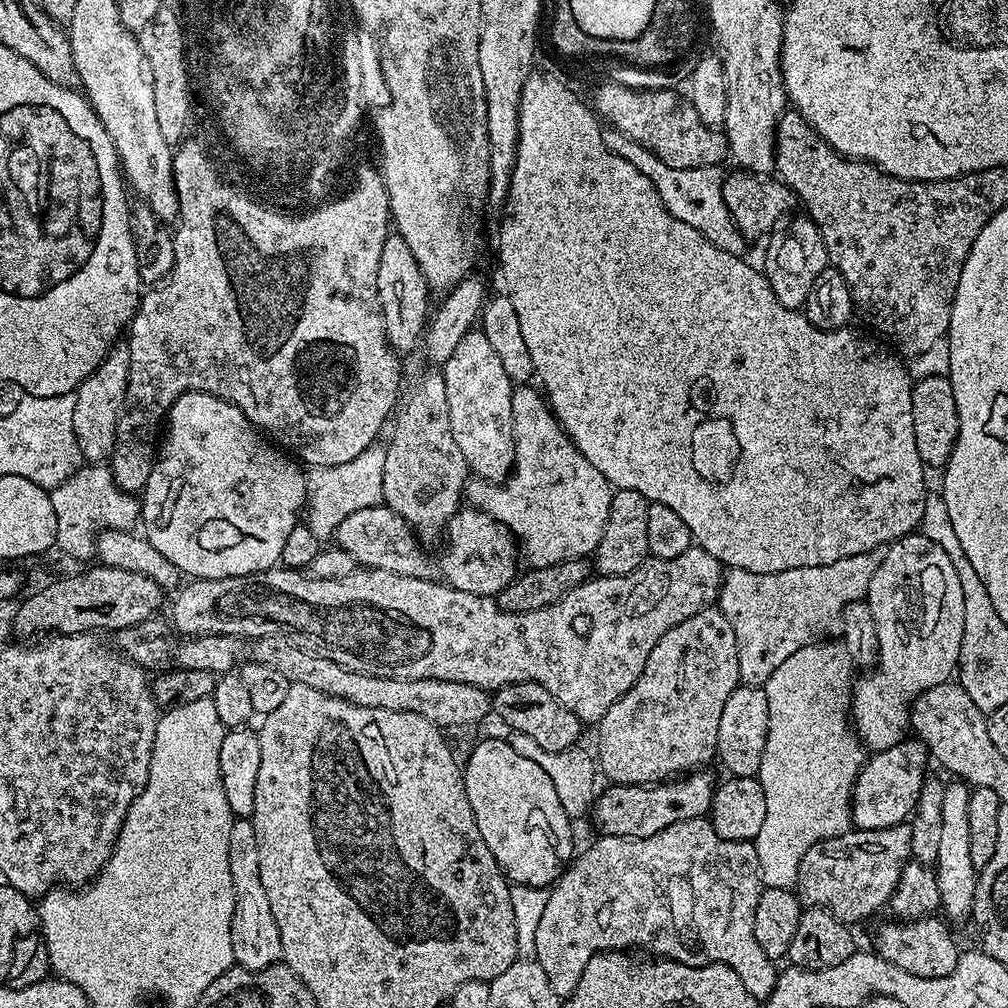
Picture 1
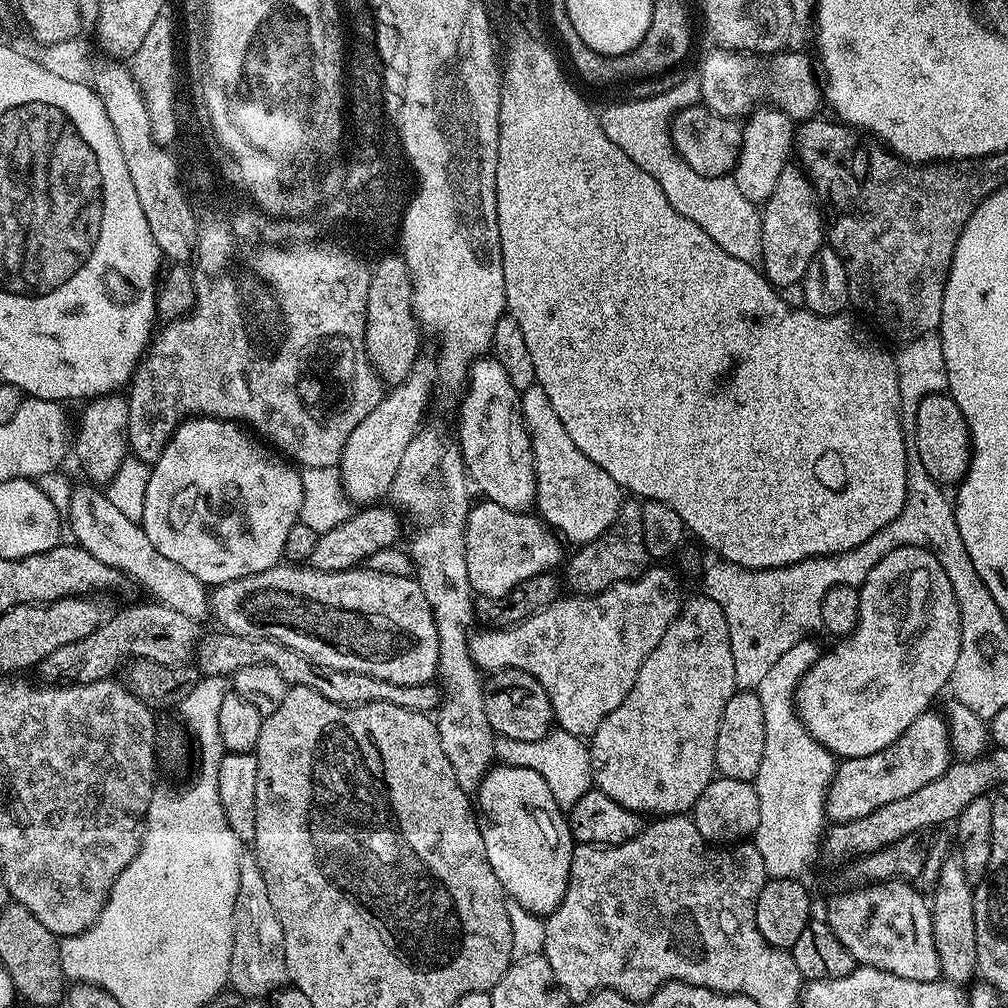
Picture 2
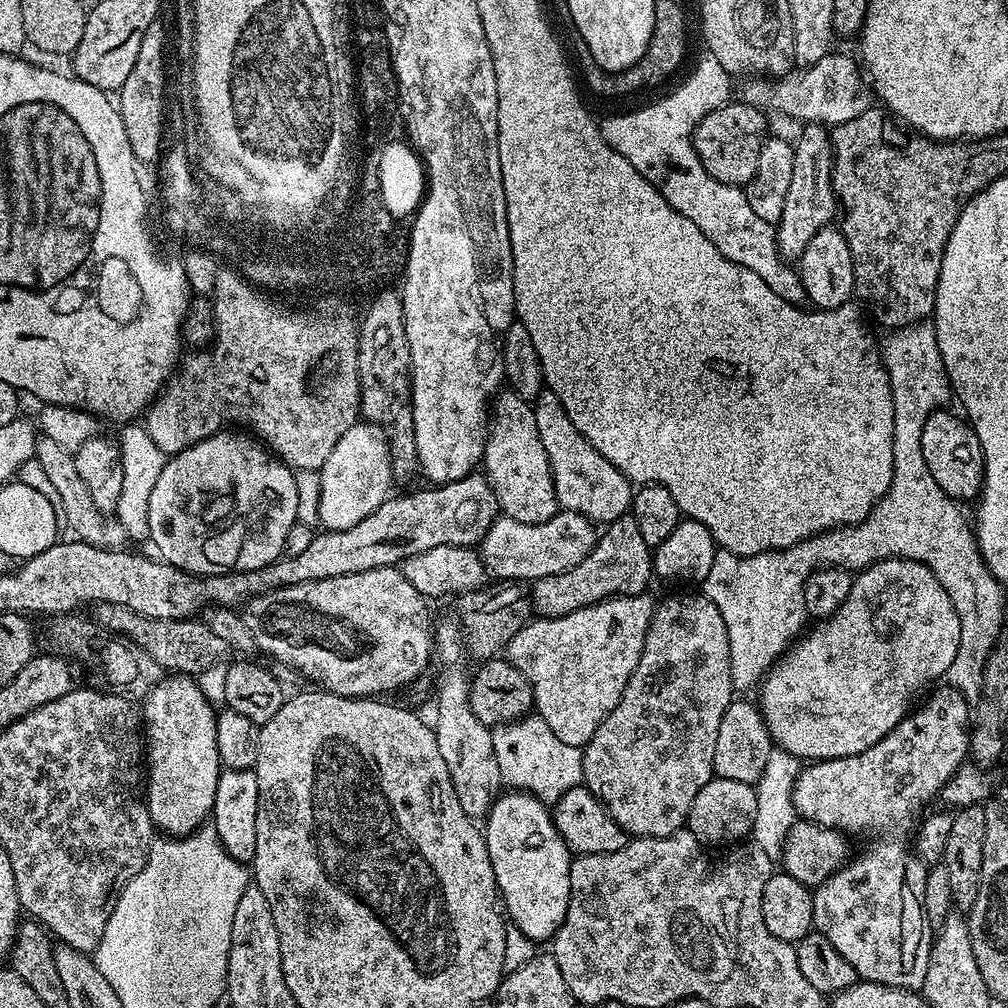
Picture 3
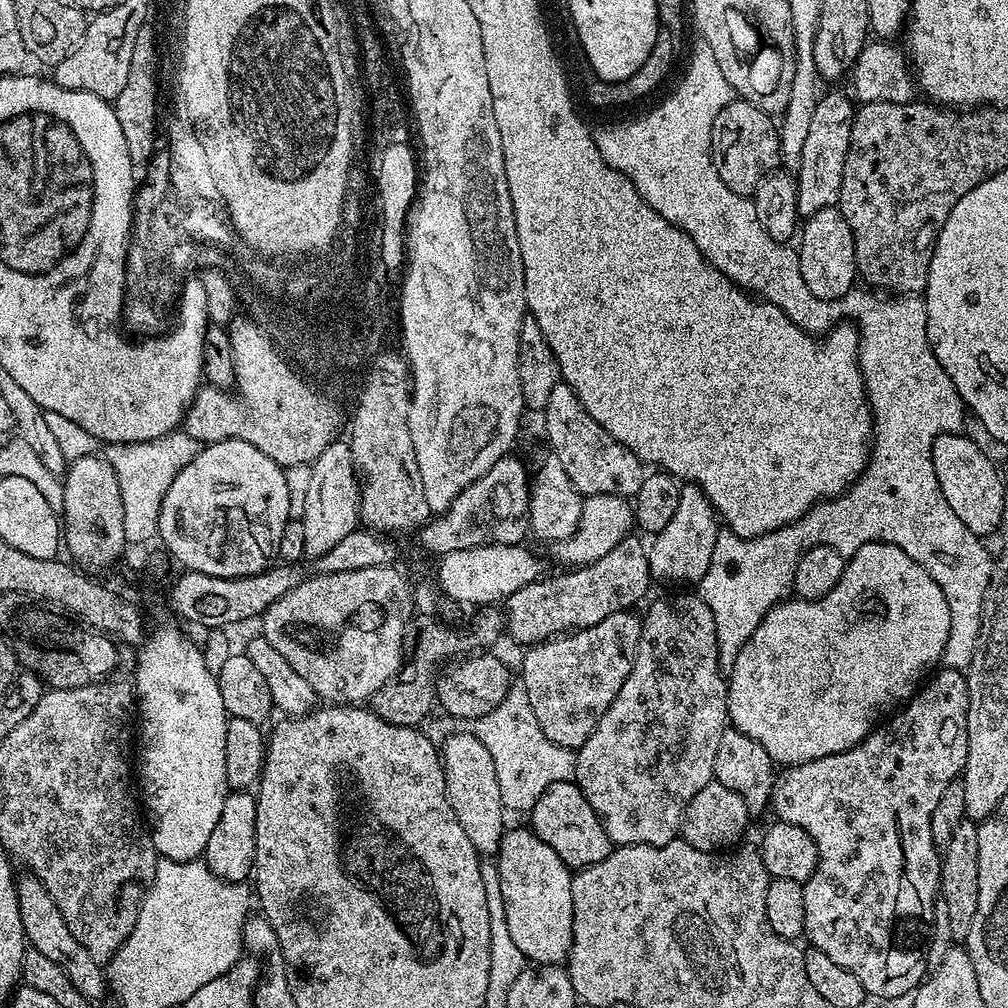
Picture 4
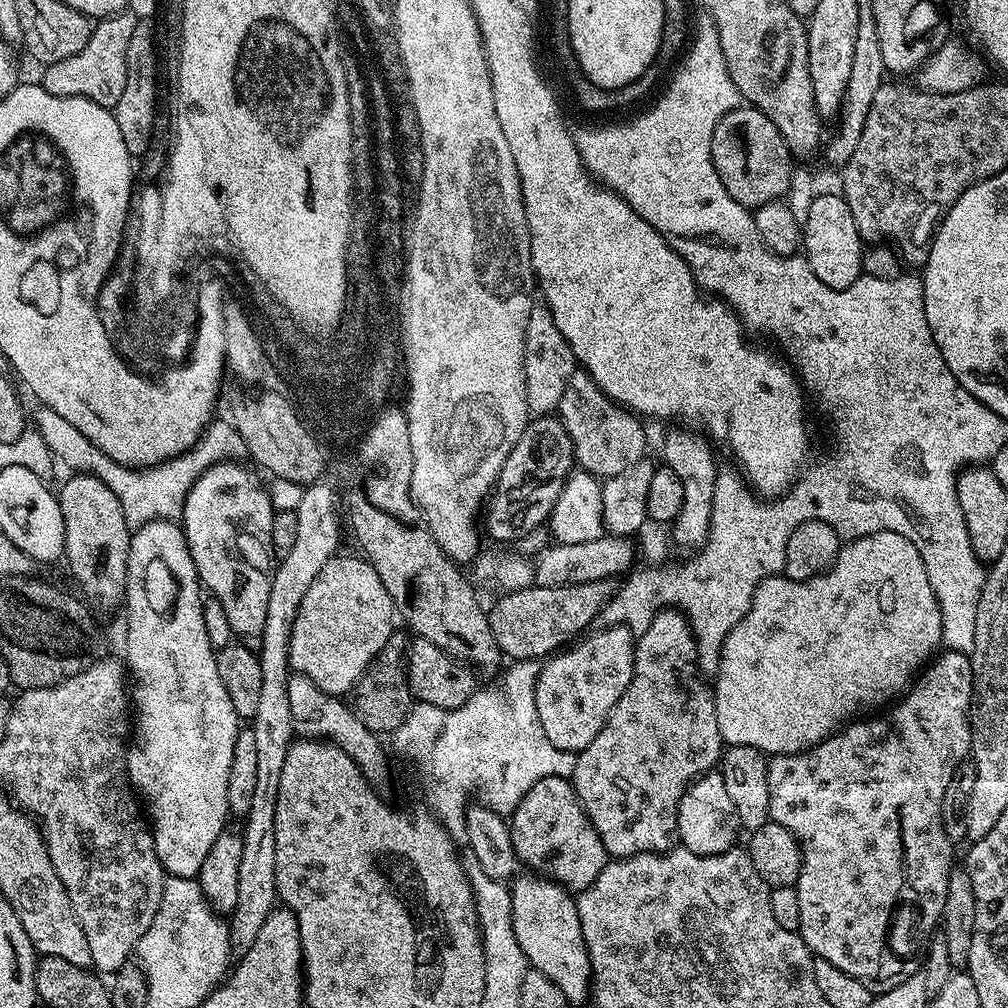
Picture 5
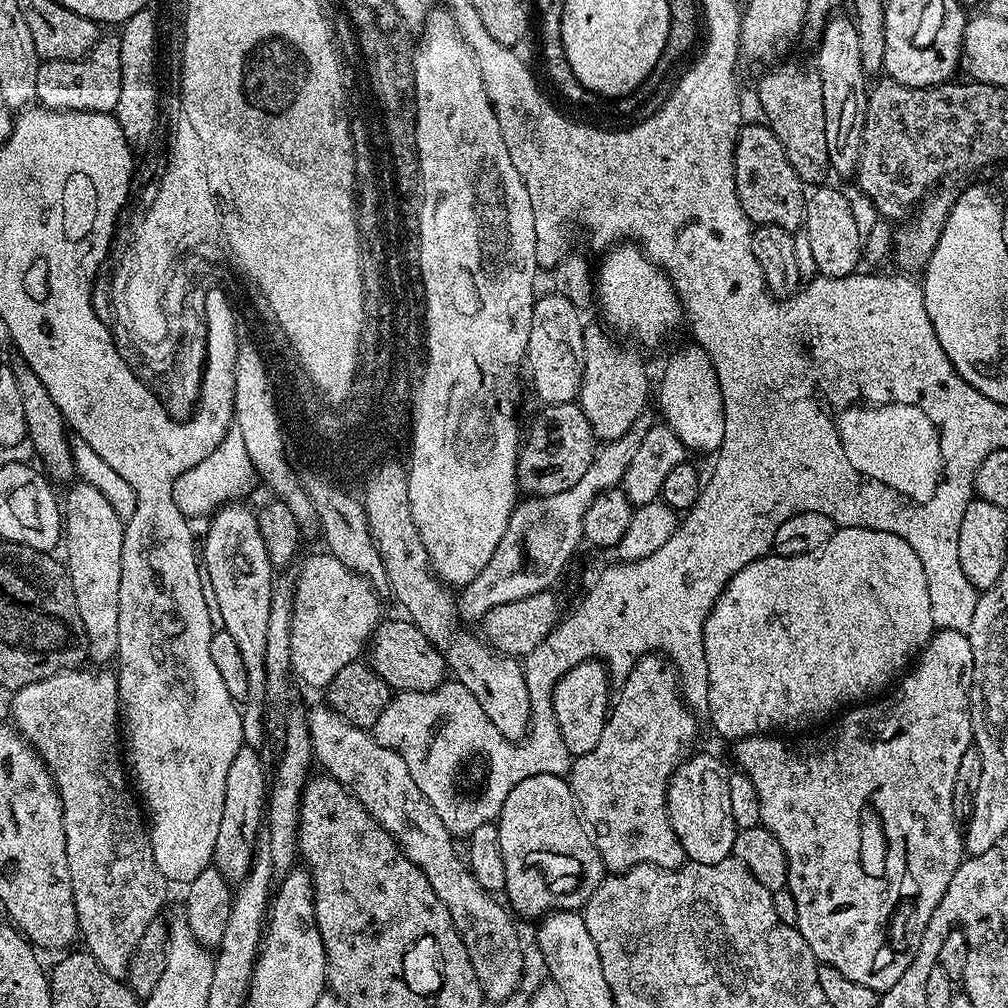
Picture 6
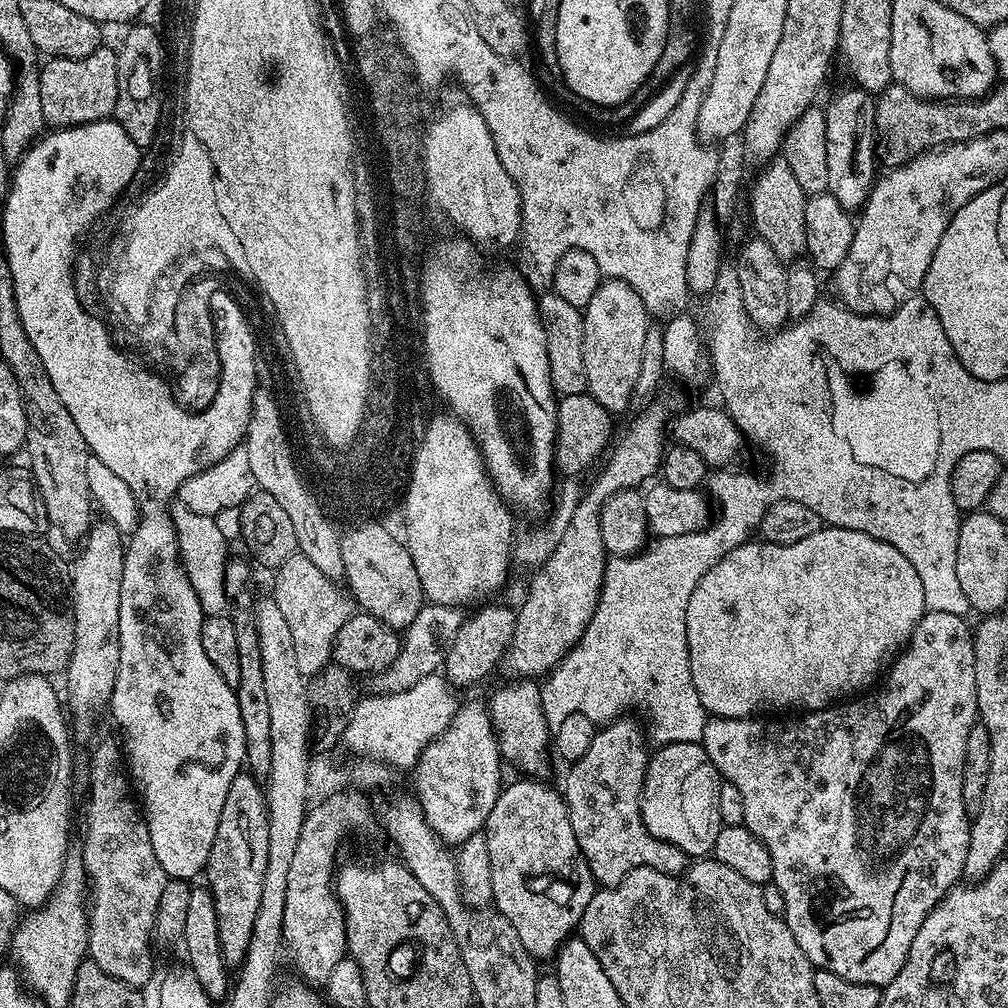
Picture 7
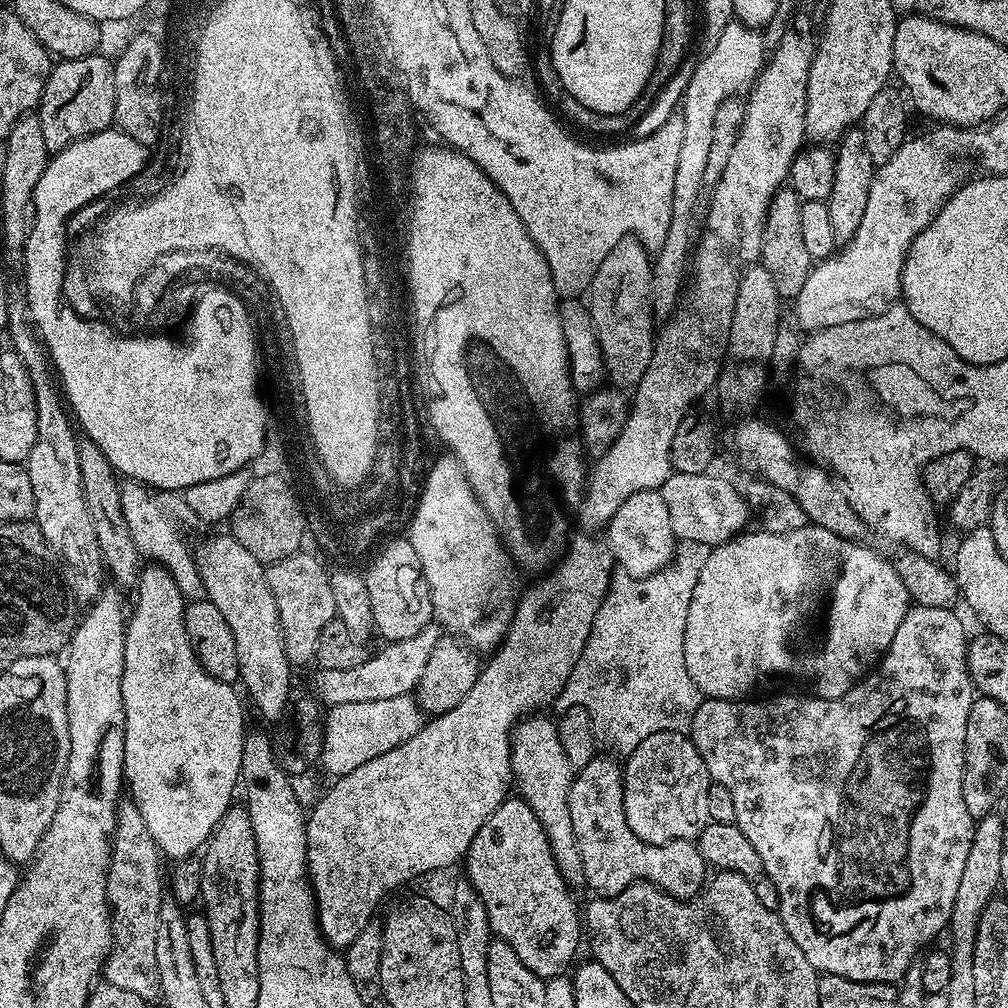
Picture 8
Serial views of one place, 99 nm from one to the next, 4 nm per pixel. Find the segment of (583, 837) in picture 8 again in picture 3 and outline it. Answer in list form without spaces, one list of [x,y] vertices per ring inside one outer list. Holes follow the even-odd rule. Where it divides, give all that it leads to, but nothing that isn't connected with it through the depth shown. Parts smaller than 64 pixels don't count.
[[[684,592],[681,596],[668,596],[657,603],[652,609],[652,621],[646,634],[646,642],[642,654],[638,658],[638,666],[634,666],[634,674],[630,674],[630,682],[614,710],[598,726],[594,738],[585,744],[584,753],[584,782],[583,787],[589,788],[593,794],[600,797],[600,803],[612,815],[614,822],[622,826],[629,837],[638,836],[669,836],[681,831],[687,825],[690,806],[694,806],[694,798],[698,798],[698,790],[706,786],[706,782],[714,779],[714,742],[718,742],[718,722],[734,699],[734,689],[730,678],[730,644],[726,638],[726,622],[722,622],[722,614],[718,614],[718,606],[710,602],[702,594],[696,596],[692,592]]]

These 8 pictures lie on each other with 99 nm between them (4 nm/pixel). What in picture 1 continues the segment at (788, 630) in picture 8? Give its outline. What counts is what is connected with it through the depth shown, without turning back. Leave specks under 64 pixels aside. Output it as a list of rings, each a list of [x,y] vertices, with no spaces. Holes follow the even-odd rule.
[[[923,534],[903,536],[901,540],[887,545],[878,570],[874,570],[874,578],[870,578],[866,602],[870,606],[870,614],[874,614],[878,667],[853,683],[850,689],[850,723],[860,743],[869,753],[874,753],[902,742],[909,735],[910,709],[916,697],[930,690],[930,686],[946,684],[953,679],[960,662],[964,633],[962,582],[958,582],[958,570],[954,570],[954,562],[950,562],[942,546],[930,542],[930,538]]]

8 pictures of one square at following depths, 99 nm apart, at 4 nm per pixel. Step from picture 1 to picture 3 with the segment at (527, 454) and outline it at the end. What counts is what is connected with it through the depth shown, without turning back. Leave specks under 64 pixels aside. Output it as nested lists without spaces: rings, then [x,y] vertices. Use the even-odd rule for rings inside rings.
[[[543,391],[534,401],[538,438],[546,450],[550,470],[554,478],[556,502],[561,509],[577,512],[600,526],[607,526],[619,516],[625,515],[632,507],[634,485],[614,467],[590,442],[586,442],[579,430],[570,422],[562,402],[550,391]],[[600,523],[600,524],[599,524]]]

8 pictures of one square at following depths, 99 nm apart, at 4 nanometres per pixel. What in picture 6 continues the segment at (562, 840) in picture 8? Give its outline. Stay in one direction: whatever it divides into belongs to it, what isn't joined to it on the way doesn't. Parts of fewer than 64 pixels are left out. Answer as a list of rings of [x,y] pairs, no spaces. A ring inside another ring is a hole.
[[[423,544],[416,548],[416,556],[412,556],[412,548],[404,548],[404,552],[408,552],[408,556],[383,558],[390,592],[396,595],[397,602],[408,611],[405,612],[407,619],[416,624],[430,643],[443,652],[451,675],[452,672],[456,675],[453,676],[455,683],[466,686],[466,690],[478,698],[478,706],[482,706],[486,718],[494,722],[494,730],[498,730],[498,734],[507,740],[523,741],[530,726],[530,694],[526,691],[523,663],[517,657],[504,656],[496,651],[479,635],[476,637],[472,630],[452,632],[457,599],[453,589],[432,571]]]

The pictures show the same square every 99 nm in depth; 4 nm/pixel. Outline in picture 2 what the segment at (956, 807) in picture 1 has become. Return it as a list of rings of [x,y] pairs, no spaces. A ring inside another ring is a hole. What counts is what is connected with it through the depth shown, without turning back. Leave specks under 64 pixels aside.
[[[945,859],[938,882],[931,889],[932,933],[938,950],[943,979],[961,986],[967,985],[976,972],[976,927],[974,926],[974,886],[966,878],[959,859]]]

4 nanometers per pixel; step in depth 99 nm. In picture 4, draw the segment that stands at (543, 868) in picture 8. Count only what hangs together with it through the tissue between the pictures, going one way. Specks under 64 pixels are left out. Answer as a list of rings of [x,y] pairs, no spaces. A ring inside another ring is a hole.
[[[572,780],[558,782],[547,788],[532,807],[530,819],[532,831],[552,847],[554,854],[558,854],[558,858],[562,858],[570,870],[594,866],[594,862],[602,862],[602,858],[614,851],[612,839],[606,834],[598,814],[594,814],[594,806],[586,802],[582,790]]]

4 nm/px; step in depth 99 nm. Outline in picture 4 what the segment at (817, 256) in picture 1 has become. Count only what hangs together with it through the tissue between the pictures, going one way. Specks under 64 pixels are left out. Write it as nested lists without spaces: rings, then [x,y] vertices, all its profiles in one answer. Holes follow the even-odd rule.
[[[840,92],[821,95],[820,101],[814,106],[814,115],[810,121],[810,131],[806,143],[802,145],[802,162],[800,169],[794,174],[796,181],[796,201],[801,217],[807,218],[823,208],[835,208],[840,203],[842,190],[842,174],[846,166],[846,154],[850,150],[850,134],[852,133],[852,118],[854,115],[854,100],[851,95],[843,96]]]

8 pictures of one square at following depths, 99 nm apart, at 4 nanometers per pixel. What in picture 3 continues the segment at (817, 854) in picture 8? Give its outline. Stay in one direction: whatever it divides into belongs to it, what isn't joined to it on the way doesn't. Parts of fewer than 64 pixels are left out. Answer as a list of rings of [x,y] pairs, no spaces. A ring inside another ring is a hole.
[[[937,687],[923,703],[913,707],[904,720],[898,722],[898,726],[894,726],[886,738],[874,742],[870,750],[833,760],[805,763],[792,791],[797,817],[834,828],[841,834],[869,832],[876,836],[876,840],[870,841],[857,856],[855,853],[834,874],[830,874],[826,882],[815,888],[812,893],[812,926],[831,942],[834,950],[838,950],[838,954],[842,954],[850,966],[854,966],[860,980],[891,988],[923,989],[928,965],[926,936],[924,940],[924,903],[920,900],[922,886],[926,886],[928,868],[910,847],[909,837],[908,840],[904,837],[908,832],[908,823],[917,819],[916,811],[927,800],[935,801],[939,797],[948,779],[970,756],[969,701],[957,688],[943,687]]]

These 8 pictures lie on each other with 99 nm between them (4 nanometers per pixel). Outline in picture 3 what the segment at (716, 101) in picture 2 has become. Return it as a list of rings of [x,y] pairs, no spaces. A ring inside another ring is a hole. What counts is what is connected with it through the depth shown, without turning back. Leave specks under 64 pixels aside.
[[[830,54],[814,62],[814,66],[809,68],[797,67],[795,70],[789,70],[785,76],[773,79],[771,82],[764,78],[745,79],[748,81],[744,84],[743,103],[752,104],[761,110],[773,108],[774,111],[781,112],[792,120],[825,126],[845,124],[858,118],[858,114],[873,107],[873,97],[867,91],[864,93],[860,89],[861,65],[848,56],[836,55]]]

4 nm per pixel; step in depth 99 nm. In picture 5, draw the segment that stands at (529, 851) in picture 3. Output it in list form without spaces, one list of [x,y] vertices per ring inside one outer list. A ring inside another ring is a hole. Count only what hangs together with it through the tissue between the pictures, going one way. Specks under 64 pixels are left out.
[[[539,874],[517,875],[511,881],[510,889],[513,900],[513,930],[518,945],[522,948],[525,958],[535,971],[546,974],[562,994],[566,994],[569,1005],[576,1006],[589,999],[592,990],[592,967],[590,954],[586,950],[586,942],[582,938],[582,922],[578,922],[578,910],[573,893],[555,880]]]

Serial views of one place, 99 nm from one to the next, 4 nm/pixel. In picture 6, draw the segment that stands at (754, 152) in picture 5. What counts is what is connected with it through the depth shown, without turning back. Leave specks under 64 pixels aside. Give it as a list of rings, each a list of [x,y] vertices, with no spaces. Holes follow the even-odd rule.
[[[745,123],[736,136],[733,158],[738,202],[742,202],[742,210],[753,225],[782,226],[782,230],[793,233],[804,222],[806,185],[794,174],[782,142],[778,142],[767,123],[759,123]]]

